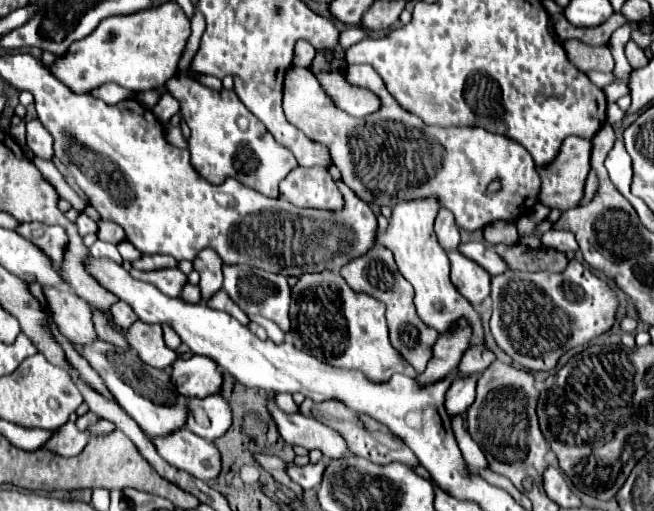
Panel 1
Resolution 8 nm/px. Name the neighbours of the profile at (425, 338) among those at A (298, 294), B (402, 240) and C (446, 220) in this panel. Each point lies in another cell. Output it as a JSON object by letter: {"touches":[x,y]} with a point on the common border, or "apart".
{"A":{"touches":[385,318]},"B":{"touches":[411,286]},"C":"apart"}

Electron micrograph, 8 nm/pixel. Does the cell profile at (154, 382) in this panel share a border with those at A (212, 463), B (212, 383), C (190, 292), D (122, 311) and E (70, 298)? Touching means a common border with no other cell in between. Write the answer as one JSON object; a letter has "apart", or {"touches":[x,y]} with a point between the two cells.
{"A":{"touches":[168,434]},"B":{"touches":[176,386]},"C":"apart","D":"apart","E":{"touches":[87,345]}}

